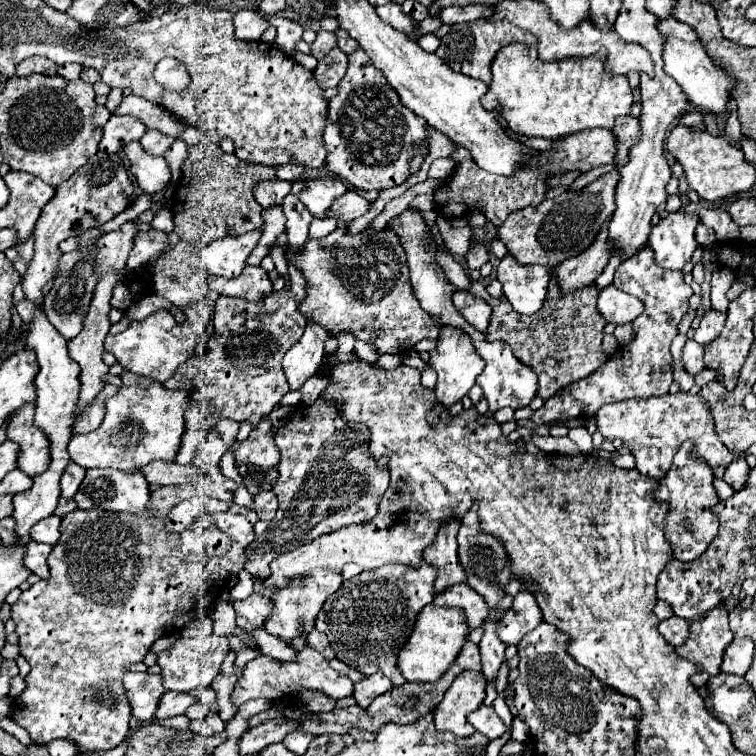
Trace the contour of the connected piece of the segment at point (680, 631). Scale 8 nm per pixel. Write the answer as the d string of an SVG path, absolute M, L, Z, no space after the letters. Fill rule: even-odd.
M673 615L659 623L659 633L663 635L663 639L667 639L667 643L679 647L689 637L689 621Z

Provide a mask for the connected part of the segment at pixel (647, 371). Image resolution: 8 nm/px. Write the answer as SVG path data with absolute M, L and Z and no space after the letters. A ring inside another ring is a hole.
M649 247L639 249L635 257L623 261L619 269L615 271L613 285L621 291L627 291L635 297L639 297L645 303L645 311L633 321L633 333L635 339L619 347L609 361L599 367L589 377L581 379L573 385L571 391L563 395L553 395L545 401L545 405L537 411L533 411L533 421L537 425L543 423L543 413L547 421L555 419L581 419L581 417L593 417L603 405L617 403L625 399L647 399L647 397L661 397L669 393L669 387L673 383L673 355L669 351L673 337L677 335L677 325L681 317L689 309L689 297L693 295L691 287L683 281L681 271L663 269L653 261L653 251Z

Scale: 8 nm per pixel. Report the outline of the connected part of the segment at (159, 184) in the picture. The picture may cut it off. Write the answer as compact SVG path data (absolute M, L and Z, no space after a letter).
M131 141L123 147L123 151L131 163L131 173L137 177L137 183L143 193L153 195L169 183L171 169L163 157L153 157L145 153L139 141Z

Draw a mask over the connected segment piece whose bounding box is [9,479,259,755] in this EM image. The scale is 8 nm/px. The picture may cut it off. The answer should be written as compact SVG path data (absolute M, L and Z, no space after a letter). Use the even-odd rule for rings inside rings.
M199 479L194 484L162 486L153 491L149 507L157 517L135 517L131 513L111 513L101 509L77 509L63 517L61 539L49 555L51 577L31 585L21 593L19 601L11 605L19 647L23 649L23 657L31 657L27 659L31 663L31 673L25 677L27 687L11 705L9 717L29 733L35 745L67 739L79 747L79 753L87 755L117 747L129 733L131 717L131 707L123 689L123 669L141 663L151 645L167 635L167 631L181 631L189 625L193 621L191 611L197 603L209 593L211 597L217 597L227 575L243 569L245 547L255 537L253 525L259 521L257 513L233 501L227 513L211 514L205 509L205 496L209 497L201 489ZM209 527L217 527L233 539L233 547L223 557L207 553Z

